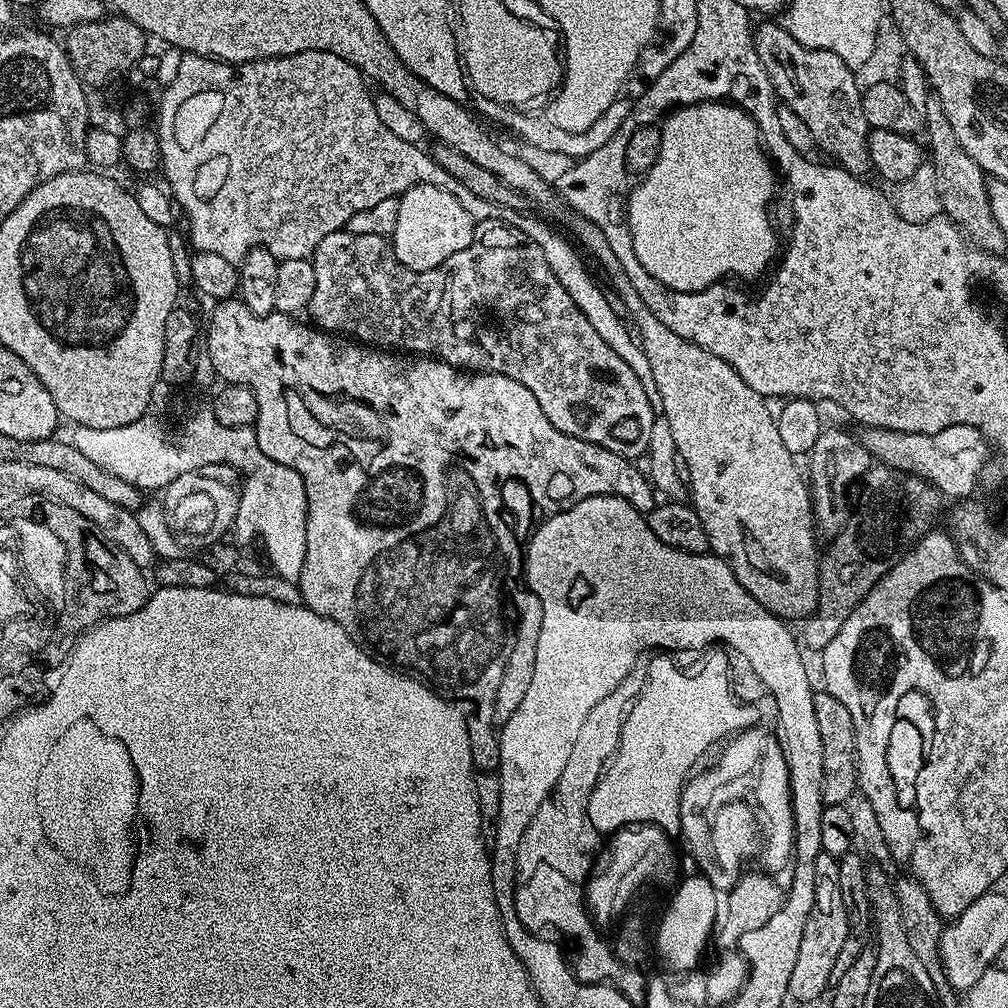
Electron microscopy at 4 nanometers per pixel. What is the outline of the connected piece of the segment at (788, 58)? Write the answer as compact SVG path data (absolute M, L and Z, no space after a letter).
M781 23L755 25L752 41L762 58L762 66L776 91L779 103L794 110L814 134L817 149L839 167L858 177L869 171L868 119L862 110L862 88L856 85L857 73L830 50L807 48L783 28Z

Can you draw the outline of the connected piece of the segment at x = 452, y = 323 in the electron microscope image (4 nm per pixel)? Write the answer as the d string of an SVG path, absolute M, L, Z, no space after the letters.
M500 220L479 221L475 225L474 236L475 239L470 246L466 246L466 250L458 250L458 254L450 254L450 258L446 258L446 262L442 262L442 266L438 266L434 270L419 272L410 270L398 262L392 249L391 239L387 236L354 234L347 230L326 234L326 238L322 238L322 242L318 242L315 252L310 257L316 279L314 298L310 298L306 309L307 315L312 315L311 323L329 334L343 334L345 337L355 338L368 346L383 346L388 350L407 349L412 354L439 358L457 370L467 370L473 374L493 372L514 378L518 382L522 382L522 386L526 386L526 390L530 390L530 394L534 394L534 398L538 398L538 406L542 406L542 414L546 414L546 418L550 418L550 422L554 426L558 426L558 430L562 430L562 434L582 438L586 442L597 444L611 452L617 452L619 456L643 457L648 451L650 430L654 426L657 413L646 398L646 390L642 390L642 382L638 382L638 374L634 374L634 370L630 370L630 366L626 366L626 362L622 362L622 358L618 358L618 354L614 354L614 350L610 350L610 346L606 346L606 342L602 342L598 330L594 330L594 326L590 326L590 318L586 318L586 314L582 314L582 310L578 310L578 306L574 306L574 298L570 298L570 294L566 294L566 286L562 286L562 282L558 282L558 278L554 278L554 270L550 270L538 245L522 242L520 231L517 228L506 226Z

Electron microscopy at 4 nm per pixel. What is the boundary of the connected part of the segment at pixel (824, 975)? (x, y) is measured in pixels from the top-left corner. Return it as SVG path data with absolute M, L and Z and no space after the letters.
M821 852L814 862L816 889L814 890L814 906L806 918L806 927L802 929L802 942L798 945L798 958L794 961L794 971L790 973L789 997L800 1004L808 1004L820 995L829 991L833 983L832 971L838 953L846 942L848 933L848 911L846 902L842 902L842 890L838 890L837 857Z

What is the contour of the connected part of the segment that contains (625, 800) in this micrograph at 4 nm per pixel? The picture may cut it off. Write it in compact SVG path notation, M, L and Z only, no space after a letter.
M656 654L648 664L644 685L628 712L628 717L619 725L618 743L614 755L607 761L604 773L591 785L586 801L588 817L597 833L611 834L629 824L653 824L669 834L680 832L680 799L684 785L693 775L696 763L704 756L711 744L719 745L725 738L739 734L757 723L760 712L752 704L739 704L732 697L732 688L727 684L728 664L716 660L701 672L683 672L676 668L668 654Z

